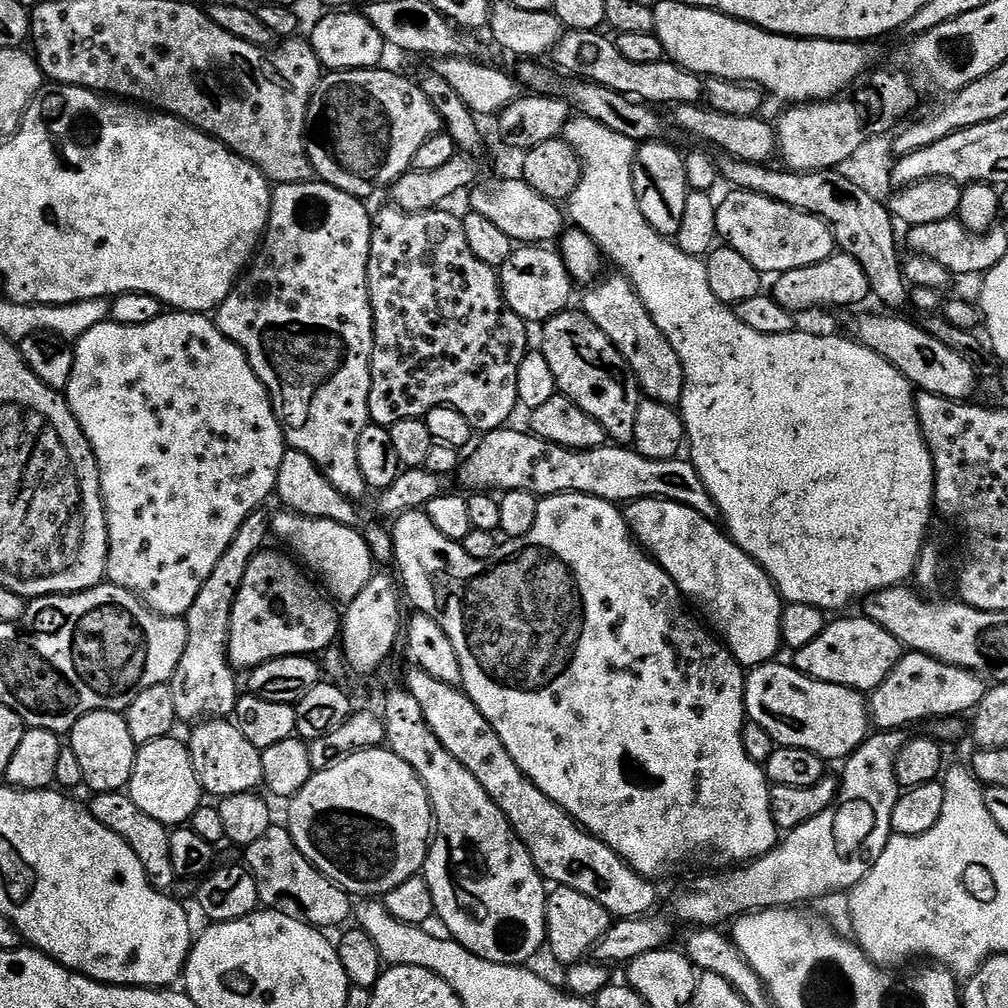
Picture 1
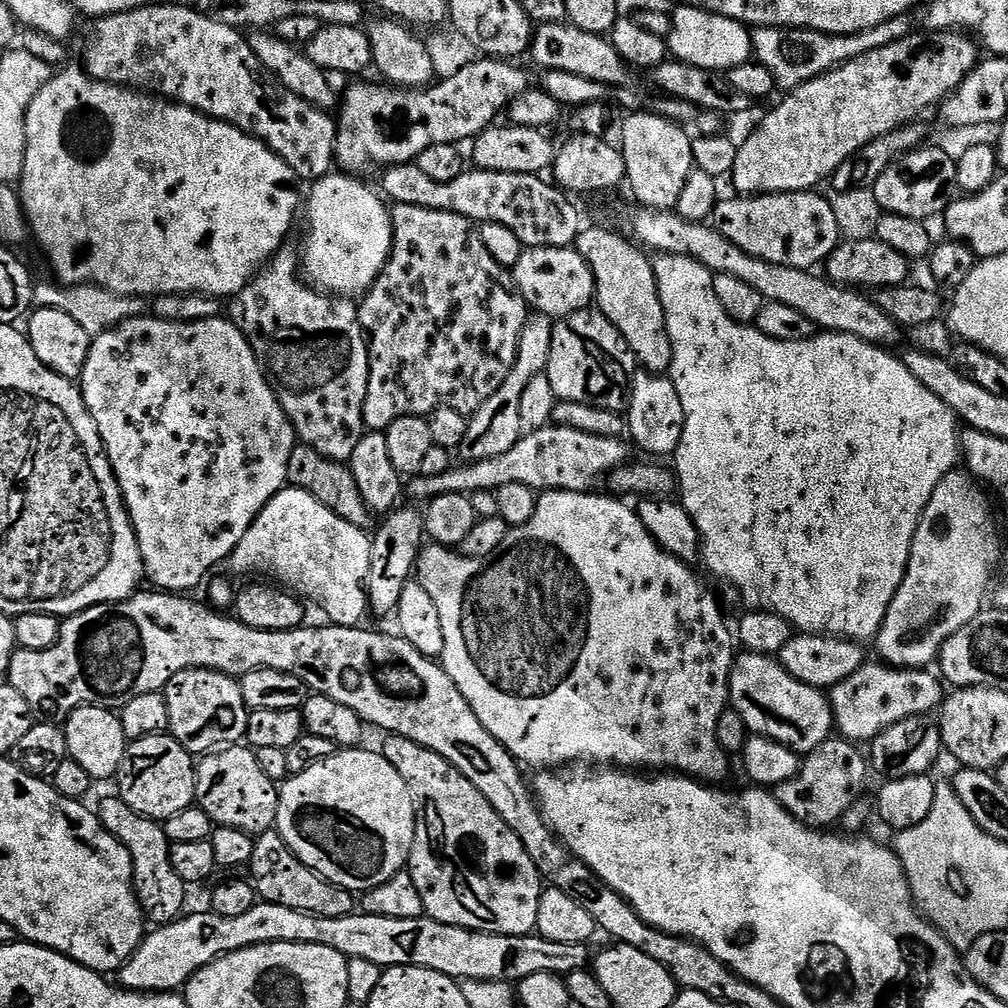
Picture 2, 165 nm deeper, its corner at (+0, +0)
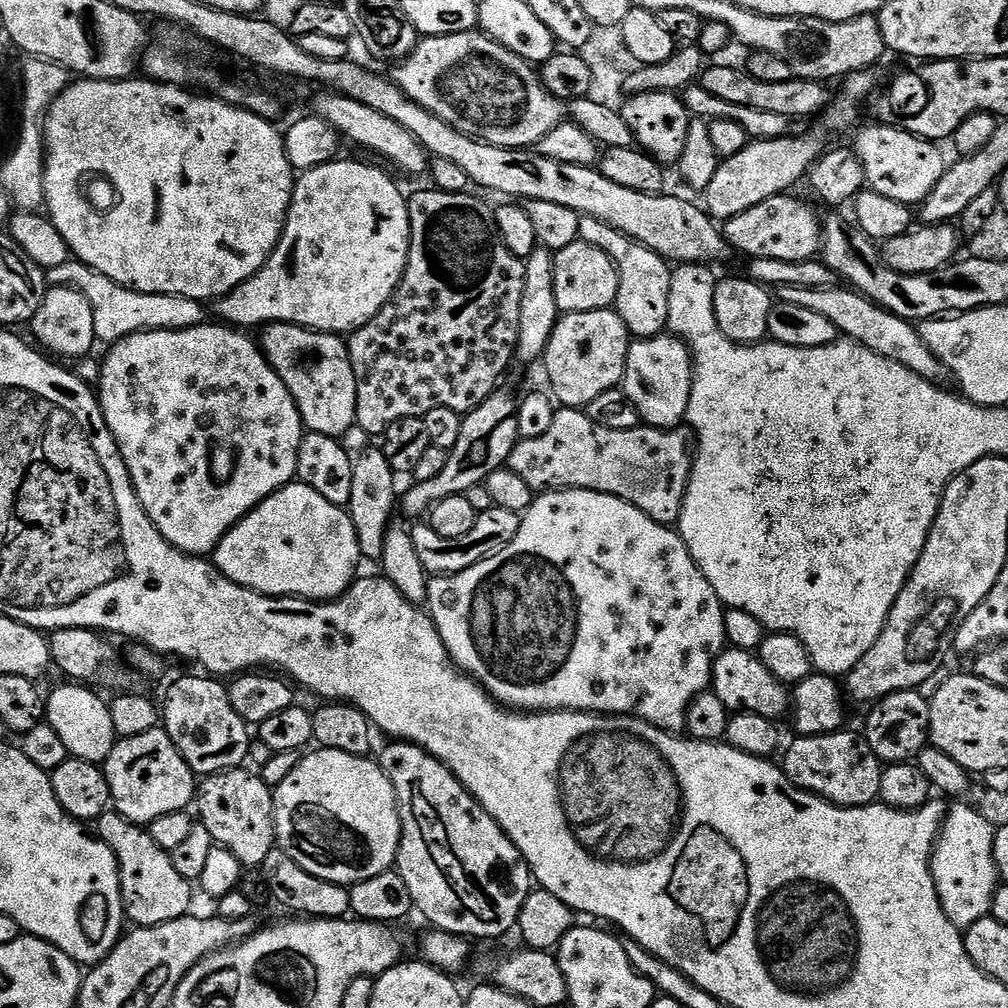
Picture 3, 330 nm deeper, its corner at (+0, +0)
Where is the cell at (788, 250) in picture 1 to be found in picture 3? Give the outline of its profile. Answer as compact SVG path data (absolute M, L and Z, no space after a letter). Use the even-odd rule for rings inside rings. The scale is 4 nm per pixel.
M781 194L750 206L742 214L723 221L722 231L729 245L745 252L752 260L780 258L782 262L813 259L822 248L822 220L808 204L795 200L795 195Z

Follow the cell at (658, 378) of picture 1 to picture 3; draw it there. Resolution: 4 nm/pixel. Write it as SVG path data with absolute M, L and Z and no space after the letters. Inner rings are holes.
M580 217L580 239L590 246L598 246L616 263L618 270L618 298L614 310L622 318L633 337L648 340L652 336L661 335L668 327L668 311L670 310L670 278L673 269L669 261L663 260L654 250L631 240L626 234L606 226L606 222L598 222L598 218Z

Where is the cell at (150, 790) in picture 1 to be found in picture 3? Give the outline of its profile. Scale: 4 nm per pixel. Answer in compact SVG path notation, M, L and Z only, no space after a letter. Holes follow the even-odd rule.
M163 727L134 738L117 739L102 767L115 811L132 824L147 826L154 818L162 818L162 814L185 811L198 792L196 773L178 754L178 746L174 746Z

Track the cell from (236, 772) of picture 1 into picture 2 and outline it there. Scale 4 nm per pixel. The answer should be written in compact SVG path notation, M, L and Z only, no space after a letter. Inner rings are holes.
M225 746L209 752L196 764L195 803L210 814L213 825L242 830L255 838L276 827L280 789L258 766L255 751L248 746Z

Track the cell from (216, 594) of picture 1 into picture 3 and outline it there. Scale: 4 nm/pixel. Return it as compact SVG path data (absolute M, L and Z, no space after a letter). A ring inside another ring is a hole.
M184 676L169 686L164 704L162 700L162 727L178 746L178 754L203 778L231 772L248 760L250 728L230 706L227 687L219 679L200 676Z

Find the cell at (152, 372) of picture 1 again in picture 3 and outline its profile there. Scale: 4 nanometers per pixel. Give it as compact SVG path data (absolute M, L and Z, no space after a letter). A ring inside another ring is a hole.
M205 322L186 330L135 332L111 345L107 349L108 357L103 357L100 365L98 381L100 409L106 426L126 462L126 470L132 479L136 497L140 499L140 505L144 507L150 522L154 522L154 526L160 531L162 538L166 538L166 542L170 542L174 548L185 552L188 556L204 558L215 553L224 535L243 516L249 516L260 503L273 496L279 488L285 488L287 484L296 480L298 446L302 442L306 429L300 420L298 406L294 402L290 390L286 390L282 378L278 378L278 374L264 357L259 343L248 336L251 335L220 322Z

